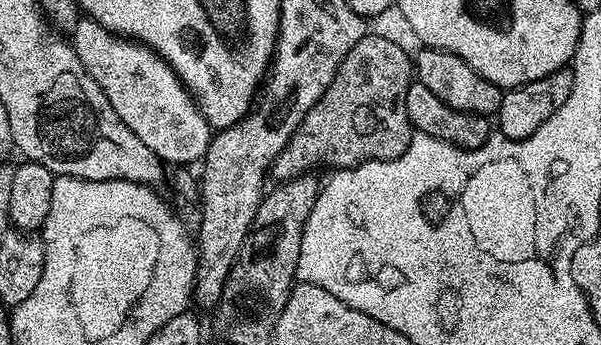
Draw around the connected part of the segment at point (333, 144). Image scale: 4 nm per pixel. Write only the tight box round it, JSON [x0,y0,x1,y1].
[269,33,415,183]

